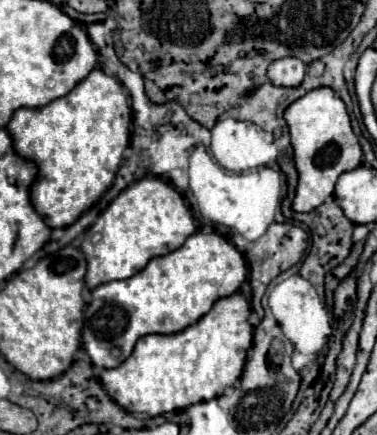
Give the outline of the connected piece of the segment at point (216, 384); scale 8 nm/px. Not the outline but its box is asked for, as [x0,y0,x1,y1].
[101,293,253,417]

